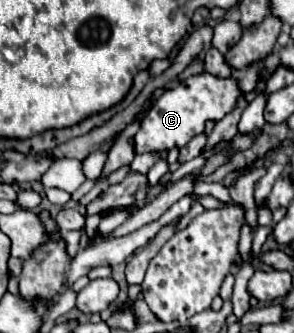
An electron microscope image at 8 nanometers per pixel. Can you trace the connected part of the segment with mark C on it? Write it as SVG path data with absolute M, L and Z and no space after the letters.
M207 72L199 76L191 76L185 82L177 84L173 90L163 92L161 98L155 100L153 108L147 112L145 120L141 122L139 132L135 134L135 150L137 154L143 152L165 152L173 146L183 148L195 134L205 130L207 120L221 120L227 112L231 112L241 96L235 78L217 78Z

